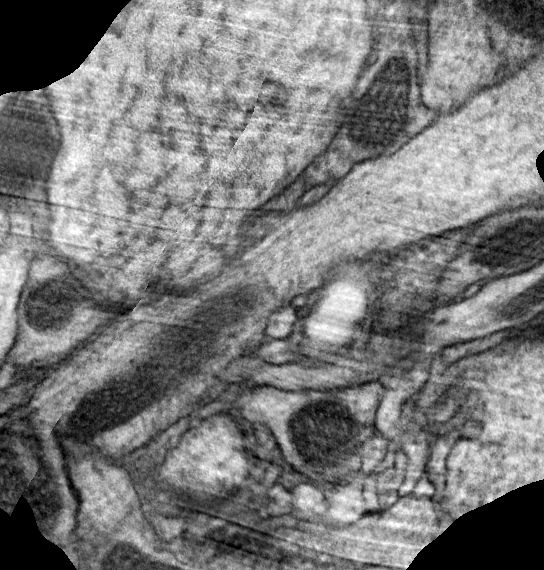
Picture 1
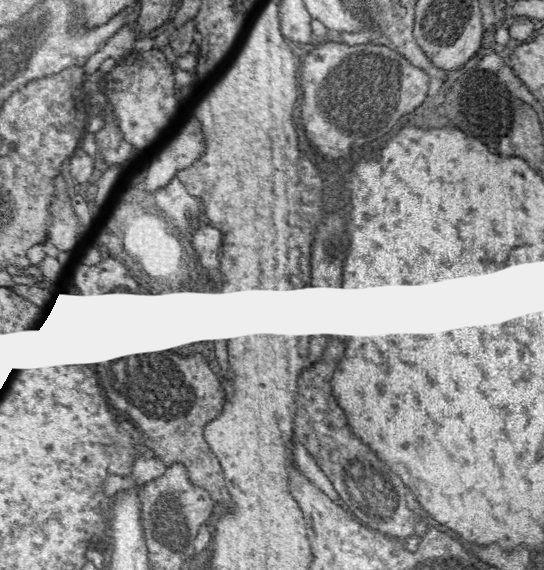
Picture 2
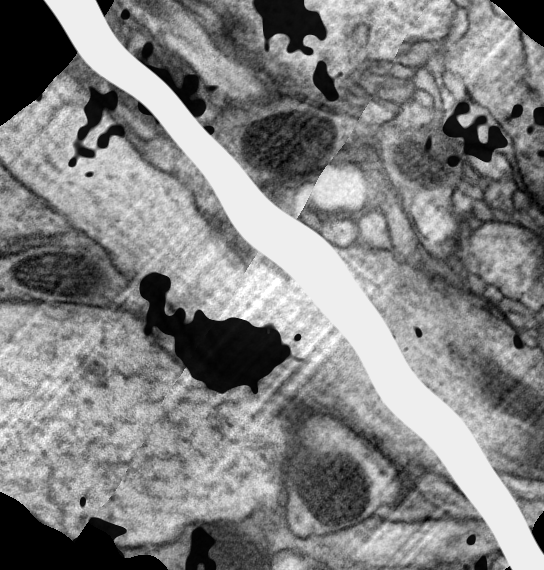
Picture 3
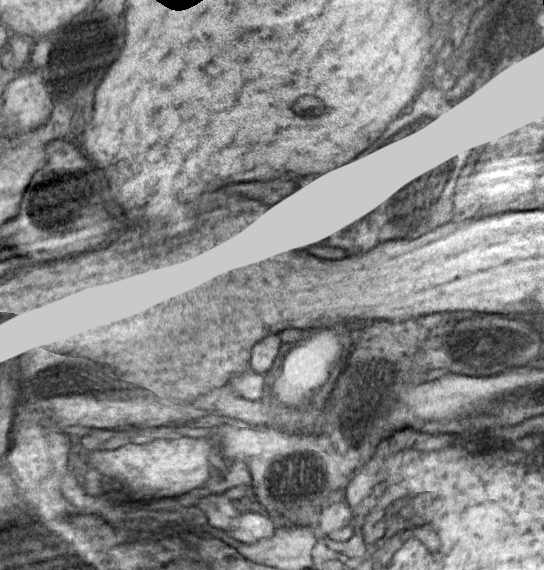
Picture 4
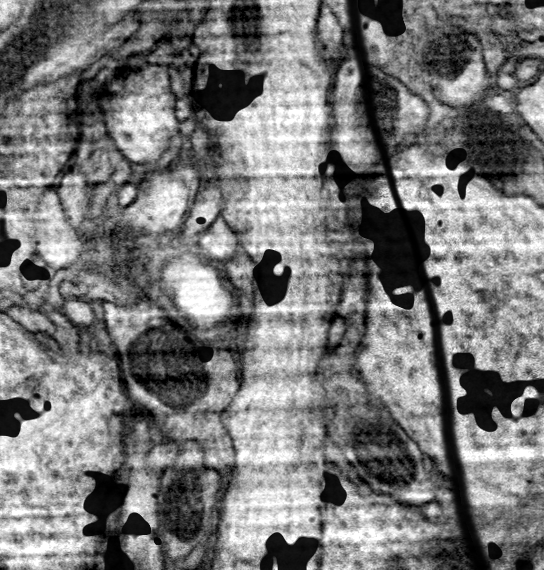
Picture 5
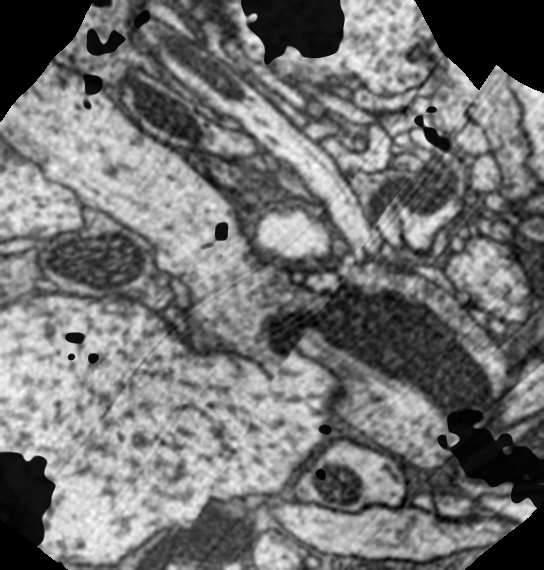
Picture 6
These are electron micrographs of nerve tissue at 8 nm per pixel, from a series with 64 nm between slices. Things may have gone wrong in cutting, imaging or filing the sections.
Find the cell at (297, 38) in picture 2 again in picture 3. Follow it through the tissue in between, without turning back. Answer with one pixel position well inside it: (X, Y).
(431, 485)

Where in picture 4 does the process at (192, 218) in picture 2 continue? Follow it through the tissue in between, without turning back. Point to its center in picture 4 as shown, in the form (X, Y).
(252, 384)

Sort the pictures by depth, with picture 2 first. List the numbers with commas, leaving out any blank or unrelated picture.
2, 5, 3, 4, 1, 6

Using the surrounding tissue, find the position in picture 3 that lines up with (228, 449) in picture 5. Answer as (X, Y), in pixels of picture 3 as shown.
(158, 161)

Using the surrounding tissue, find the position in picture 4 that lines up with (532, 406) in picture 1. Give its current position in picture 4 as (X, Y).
(487, 528)

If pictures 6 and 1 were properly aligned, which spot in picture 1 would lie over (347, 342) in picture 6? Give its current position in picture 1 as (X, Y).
(198, 310)

